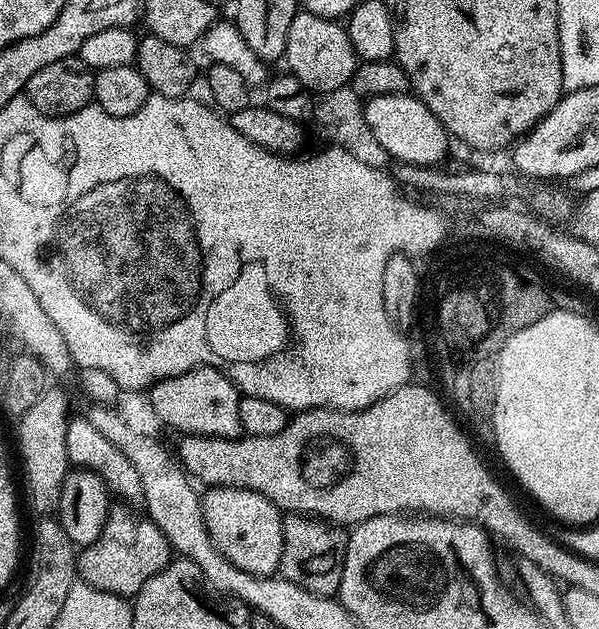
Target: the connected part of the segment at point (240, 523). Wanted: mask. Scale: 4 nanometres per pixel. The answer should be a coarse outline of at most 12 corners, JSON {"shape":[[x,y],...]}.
{"shape":[[208,487],[215,549],[254,576],[279,571],[284,513],[248,488]]}

